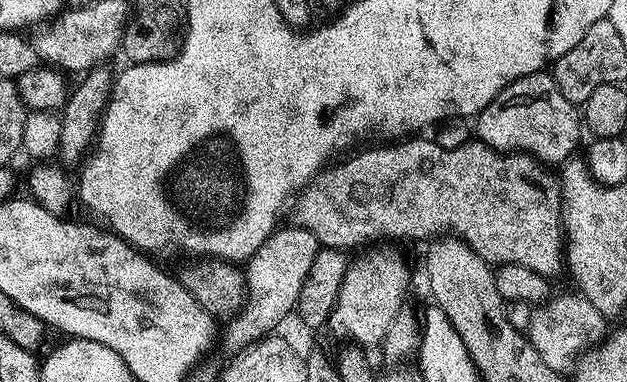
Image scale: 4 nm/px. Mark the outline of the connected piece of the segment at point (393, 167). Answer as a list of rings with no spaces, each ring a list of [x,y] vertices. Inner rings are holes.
[[[409,136],[406,142],[397,142],[394,146],[377,146],[374,150],[365,150],[362,154],[357,154],[354,158],[349,158],[346,162],[341,162],[338,166],[330,165],[313,175],[304,185],[300,187],[301,195],[297,198],[297,207],[293,210],[292,221],[298,226],[305,227],[311,236],[322,247],[334,246],[337,250],[345,250],[348,246],[359,246],[363,242],[369,242],[377,236],[383,234],[395,238],[427,238],[430,239],[433,233],[439,228],[451,228],[452,233],[462,241],[466,242],[483,258],[488,264],[497,266],[505,264],[519,264],[529,268],[535,273],[539,273],[545,279],[552,279],[552,274],[562,273],[563,270],[563,231],[561,228],[561,193],[555,185],[555,178],[548,174],[546,167],[538,162],[536,158],[520,152],[502,152],[493,150],[480,140],[471,140],[459,148],[443,148],[436,142],[429,142],[425,136]]]

